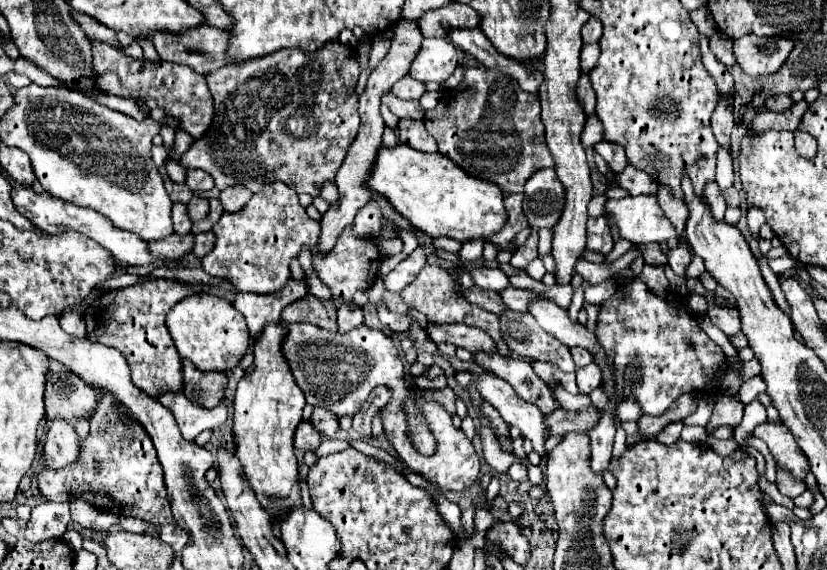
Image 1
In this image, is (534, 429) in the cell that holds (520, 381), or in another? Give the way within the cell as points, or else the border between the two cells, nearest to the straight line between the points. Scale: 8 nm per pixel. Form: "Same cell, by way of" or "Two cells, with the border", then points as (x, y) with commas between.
Two cells, with the border (488, 372), (499, 376), (502, 380), (506, 380), (522, 400), (534, 404), (545, 415)

